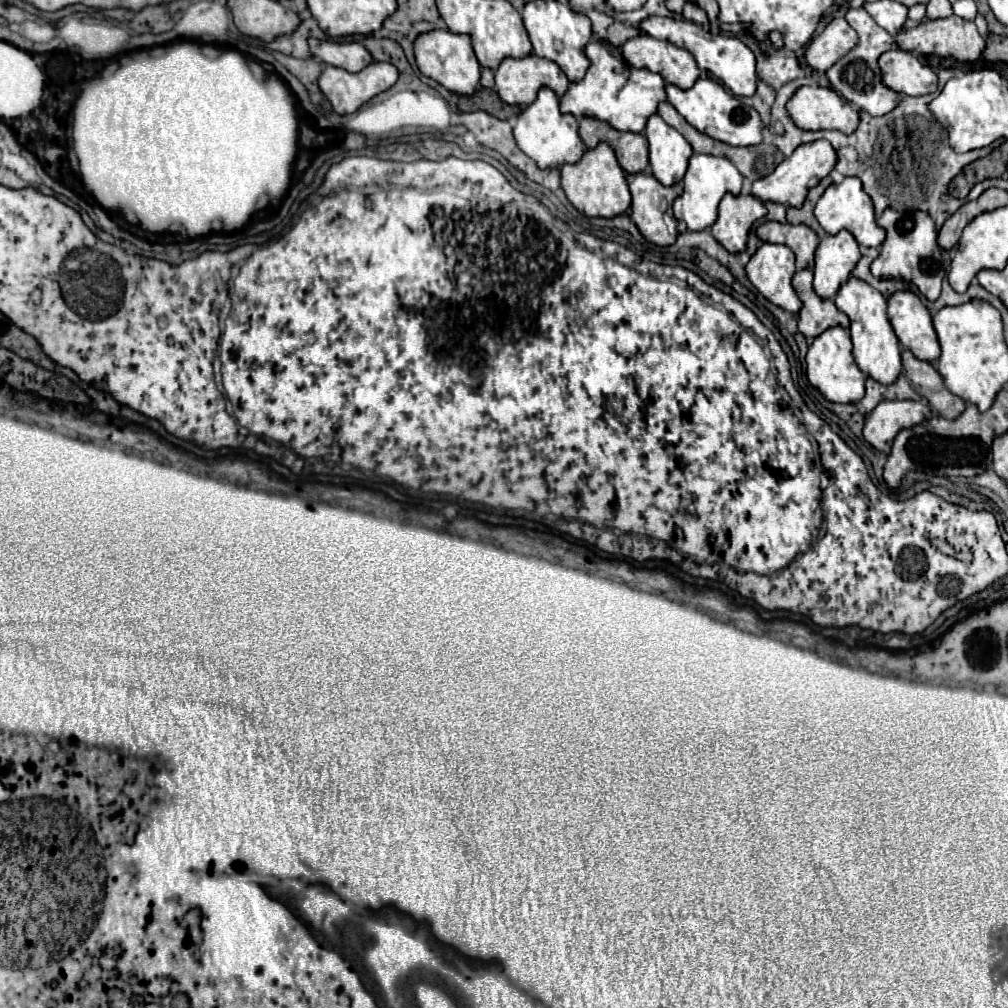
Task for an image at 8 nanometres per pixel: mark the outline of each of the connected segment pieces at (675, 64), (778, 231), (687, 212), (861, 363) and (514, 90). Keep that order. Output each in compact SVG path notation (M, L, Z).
M640 34L624 42L622 54L634 68L656 72L664 78L666 84L674 84L682 90L692 88L694 82L700 78L700 68L696 66L696 60L690 52L670 42L656 40L648 34Z
M764 222L756 228L756 234L762 242L788 246L796 254L796 270L814 268L814 254L820 240L804 224L792 226L792 224L780 224L780 222Z
M694 154L690 158L688 172L684 176L684 194L674 200L674 216L676 220L682 220L688 230L706 230L710 228L718 218L718 204L724 198L724 194L738 196L742 190L742 174L734 164L726 158L718 156L706 156L706 154Z
M852 276L838 290L834 302L836 302L836 308L850 318L850 336L854 344L852 352L854 352L854 360L858 368L866 376L870 376L872 380L884 386L894 384L898 376L902 374L902 360L900 360L900 342L886 316L886 298L878 290L870 288L866 282Z
M534 54L526 56L526 58L504 58L502 64L496 70L496 92L498 96L508 102L508 104L516 104L516 106L528 106L536 100L536 94L540 88L552 88L556 92L556 96L564 96L568 90L568 78L566 74L550 60L546 58L538 58Z

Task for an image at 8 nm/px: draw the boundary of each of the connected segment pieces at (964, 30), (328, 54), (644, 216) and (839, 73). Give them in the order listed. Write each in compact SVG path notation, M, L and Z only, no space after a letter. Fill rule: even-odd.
M948 16L948 18L938 18L938 20L928 20L918 24L916 28L910 30L900 30L896 36L896 44L902 50L908 52L918 52L918 54L938 54L938 56L954 56L958 62L974 62L980 58L984 50L984 38L978 34L974 22L962 20L958 16Z
M308 38L310 54L318 56L324 64L344 68L348 72L360 72L372 62L370 52L360 42L330 42Z
M640 172L634 176L628 174L626 180L632 194L630 218L642 236L658 246L674 244L676 236L670 236L664 224L664 213L672 206L668 202L676 198L674 190L662 186L650 172Z
M848 8L846 10L846 22L852 24L852 28L858 32L858 44L846 54L842 56L828 72L828 80L830 86L840 92L846 100L850 100L852 104L856 104L860 110L866 110L874 116L878 114L886 114L896 106L898 94L894 94L892 90L888 90L882 80L880 80L880 68L878 59L882 53L891 49L894 44L894 38L890 34L884 34L886 30L880 28L874 18L864 10L864 8Z

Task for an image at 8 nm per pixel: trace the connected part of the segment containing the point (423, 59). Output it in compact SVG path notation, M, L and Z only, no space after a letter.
M432 30L416 38L414 52L416 52L418 70L424 76L436 80L446 90L460 96L472 96L476 92L478 82L480 82L480 70L478 70L478 60L474 56L474 50L472 50L470 36L454 34L448 30Z

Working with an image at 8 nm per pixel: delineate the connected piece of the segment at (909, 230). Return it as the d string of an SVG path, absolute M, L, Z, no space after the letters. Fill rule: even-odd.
M884 210L884 214L878 218L878 224L886 230L886 240L880 248L880 256L872 262L872 274L880 280L900 280L914 284L924 298L936 300L940 296L946 272L940 262L934 220L926 212L898 214L894 210Z

